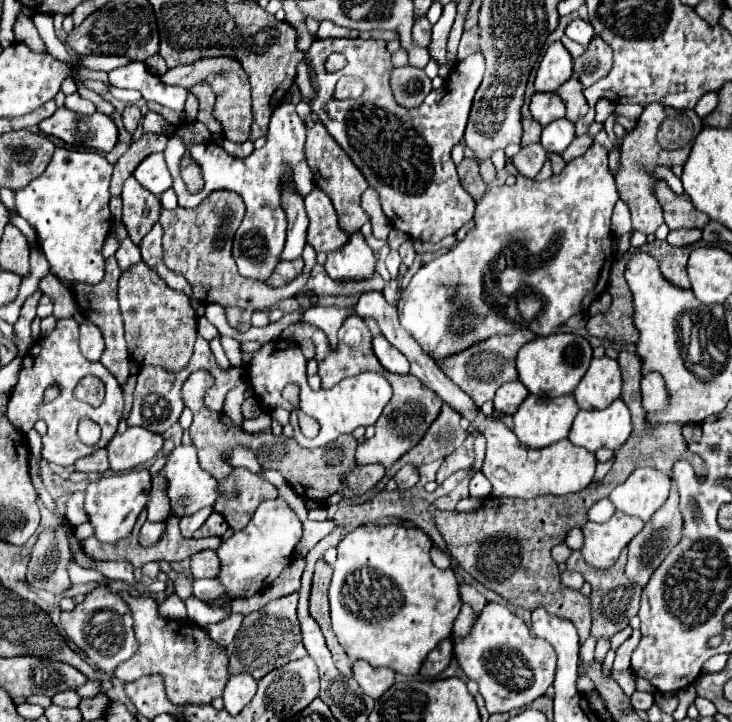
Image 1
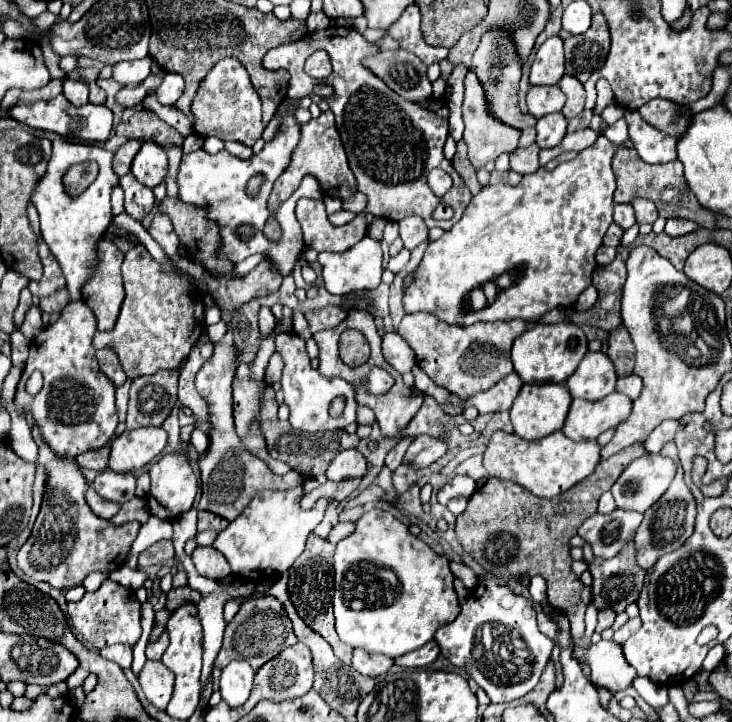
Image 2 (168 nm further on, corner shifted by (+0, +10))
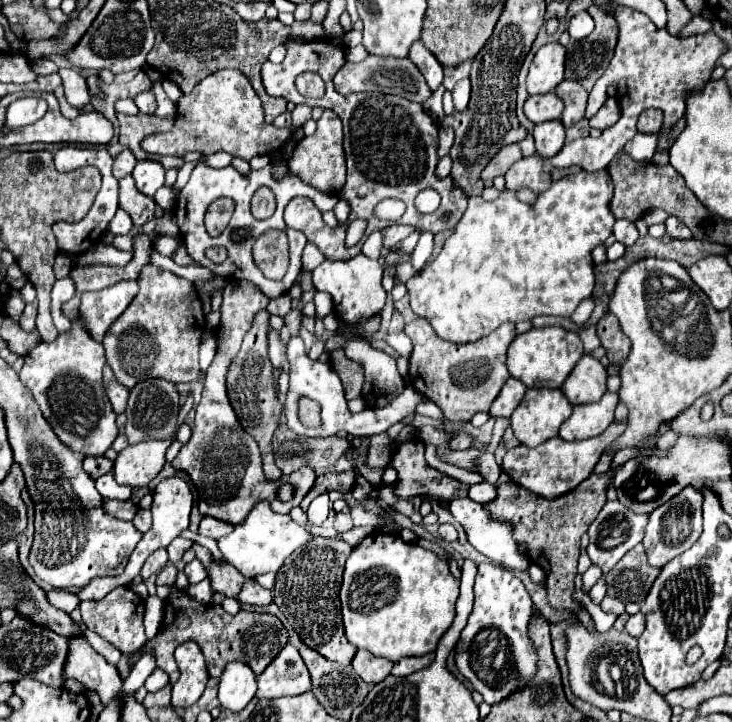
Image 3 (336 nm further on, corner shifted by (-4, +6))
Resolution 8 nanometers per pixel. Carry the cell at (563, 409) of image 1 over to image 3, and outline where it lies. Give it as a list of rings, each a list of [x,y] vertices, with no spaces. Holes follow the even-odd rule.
[[[527,389],[523,401],[511,415],[515,437],[527,447],[557,437],[559,427],[569,419],[573,405],[559,389]]]

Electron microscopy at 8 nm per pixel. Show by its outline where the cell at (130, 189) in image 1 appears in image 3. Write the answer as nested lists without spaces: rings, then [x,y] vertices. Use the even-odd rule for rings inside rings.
[[[127,175],[119,179],[119,207],[129,213],[135,227],[141,227],[153,219],[155,201],[151,197],[145,197],[141,191],[137,191],[133,177]]]

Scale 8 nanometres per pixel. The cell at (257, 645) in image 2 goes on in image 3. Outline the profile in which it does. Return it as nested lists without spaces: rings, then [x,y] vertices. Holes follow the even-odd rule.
[[[173,563],[165,565],[165,569],[161,569],[157,573],[157,585],[169,585],[171,587],[171,593],[169,593],[167,603],[165,603],[163,629],[139,653],[129,657],[129,667],[133,667],[143,653],[153,653],[157,667],[163,669],[169,675],[170,684],[173,685],[180,676],[180,671],[174,659],[175,647],[179,645],[179,641],[191,641],[193,639],[193,641],[197,641],[197,645],[201,647],[201,651],[205,655],[209,677],[219,679],[229,661],[249,663],[253,673],[259,675],[275,659],[275,655],[285,647],[287,631],[275,615],[249,613],[249,611],[239,611],[237,615],[229,615],[221,607],[205,607],[203,609],[201,603],[193,601],[185,591],[177,589],[177,585],[175,585],[177,573],[179,573],[179,569]]]

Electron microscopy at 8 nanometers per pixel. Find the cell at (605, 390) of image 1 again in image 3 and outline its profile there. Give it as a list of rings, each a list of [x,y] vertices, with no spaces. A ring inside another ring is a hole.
[[[583,355],[573,367],[571,375],[561,385],[561,391],[571,405],[595,403],[607,391],[605,381],[607,381],[607,369],[595,357]],[[583,397],[589,397],[589,399],[583,399]]]

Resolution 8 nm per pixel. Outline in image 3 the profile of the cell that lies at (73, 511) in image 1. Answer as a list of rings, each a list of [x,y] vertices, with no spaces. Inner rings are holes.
[[[127,499],[127,501],[105,501],[105,509],[107,509],[107,513],[111,513],[117,519],[133,521],[139,507],[131,499]]]

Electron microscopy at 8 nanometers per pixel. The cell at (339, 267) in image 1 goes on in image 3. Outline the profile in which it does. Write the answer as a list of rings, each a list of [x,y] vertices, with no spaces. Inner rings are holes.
[[[359,253],[349,261],[323,261],[317,269],[313,269],[313,287],[315,291],[325,291],[333,297],[333,313],[337,315],[337,319],[347,325],[357,325],[379,315],[385,305],[385,289],[381,287],[381,275],[381,263]]]

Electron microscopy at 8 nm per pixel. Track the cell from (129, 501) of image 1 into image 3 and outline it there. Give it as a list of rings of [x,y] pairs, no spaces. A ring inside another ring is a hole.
[[[113,471],[105,473],[103,477],[99,477],[99,479],[95,481],[95,485],[97,485],[97,491],[99,491],[105,499],[119,499],[119,501],[123,501],[123,499],[129,499],[129,497],[131,497],[131,489],[125,487],[125,485],[119,485],[119,483],[115,481],[115,477],[113,477]]]

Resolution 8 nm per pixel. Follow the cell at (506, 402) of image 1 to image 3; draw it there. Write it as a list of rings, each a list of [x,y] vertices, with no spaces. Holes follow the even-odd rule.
[[[511,377],[503,385],[501,393],[497,395],[497,399],[493,401],[489,415],[491,417],[511,417],[511,413],[515,411],[515,407],[519,405],[519,401],[523,399],[525,391],[527,391],[527,387],[521,381],[517,381],[517,379]]]

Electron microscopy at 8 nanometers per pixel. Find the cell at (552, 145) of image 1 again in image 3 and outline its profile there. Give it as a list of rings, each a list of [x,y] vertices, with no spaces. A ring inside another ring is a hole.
[[[547,121],[547,123],[535,125],[533,139],[535,139],[535,149],[537,149],[537,153],[539,153],[543,159],[549,159],[549,157],[557,155],[559,149],[563,147],[565,127],[561,125],[561,121]]]

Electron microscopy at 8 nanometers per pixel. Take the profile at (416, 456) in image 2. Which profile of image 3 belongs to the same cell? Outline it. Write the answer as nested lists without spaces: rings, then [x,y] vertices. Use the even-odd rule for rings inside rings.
[[[457,433],[453,439],[451,439],[451,443],[449,443],[449,449],[453,449],[453,451],[457,451],[457,449],[467,449],[467,447],[471,447],[473,445],[473,437],[469,435],[469,433]]]

